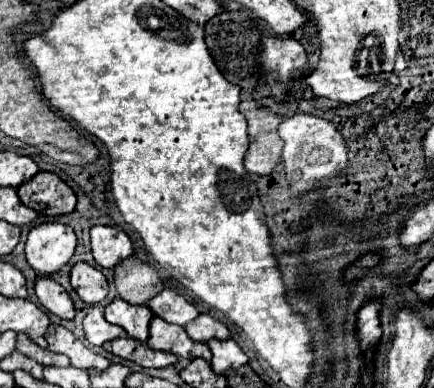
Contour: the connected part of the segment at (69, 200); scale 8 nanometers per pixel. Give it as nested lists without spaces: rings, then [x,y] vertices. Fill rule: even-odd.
[[[40,171],[30,181],[22,183],[18,187],[18,197],[26,207],[46,217],[72,213],[76,207],[74,191],[58,175],[48,171]]]

